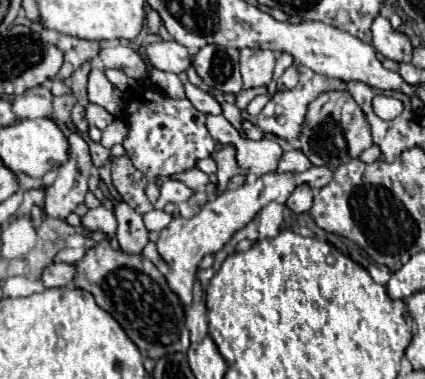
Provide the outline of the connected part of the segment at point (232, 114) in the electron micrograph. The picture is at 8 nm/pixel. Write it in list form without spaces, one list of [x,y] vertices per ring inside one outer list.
[[[221,103],[221,107],[223,107],[223,115],[225,115],[225,119],[241,133],[241,137],[247,137],[245,135],[245,131],[243,131],[243,121],[241,121],[241,111],[235,107],[235,105],[231,105],[231,103]]]

